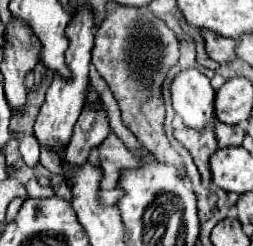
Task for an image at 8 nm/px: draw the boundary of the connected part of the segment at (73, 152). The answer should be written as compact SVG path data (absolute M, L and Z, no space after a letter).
M86 104L80 112L70 144L66 148L68 162L74 162L74 164L86 162L86 158L90 156L90 150L98 146L108 134L110 134L110 124L108 124L106 108Z

